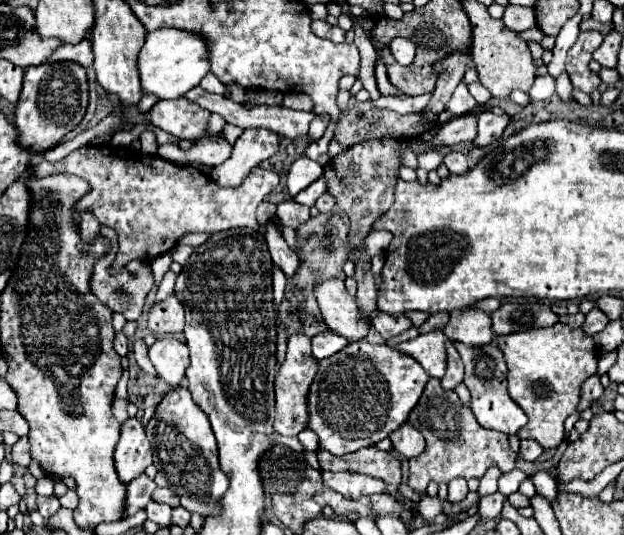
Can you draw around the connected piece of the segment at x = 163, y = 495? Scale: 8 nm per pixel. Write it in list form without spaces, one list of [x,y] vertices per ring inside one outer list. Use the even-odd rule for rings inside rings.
[[[157,487],[151,495],[153,501],[157,503],[165,503],[165,505],[171,505],[171,507],[177,507],[179,505],[179,497],[175,497],[175,493],[171,493],[171,489],[163,489],[163,487]]]

